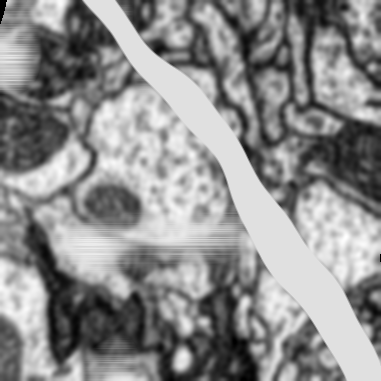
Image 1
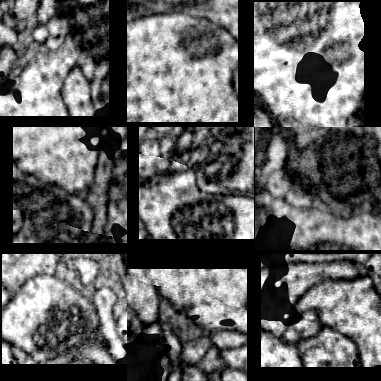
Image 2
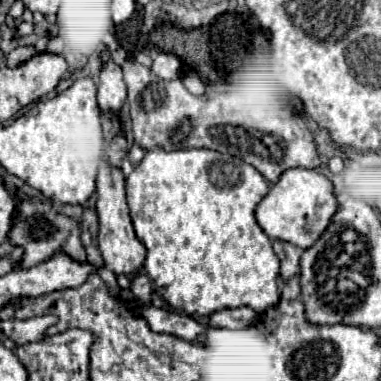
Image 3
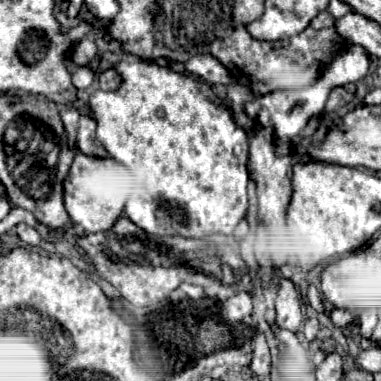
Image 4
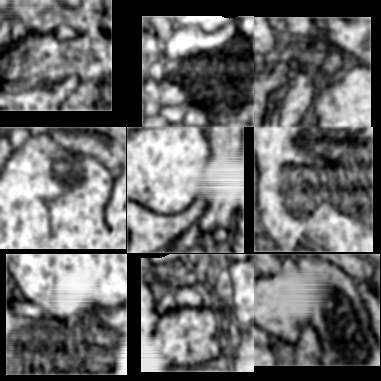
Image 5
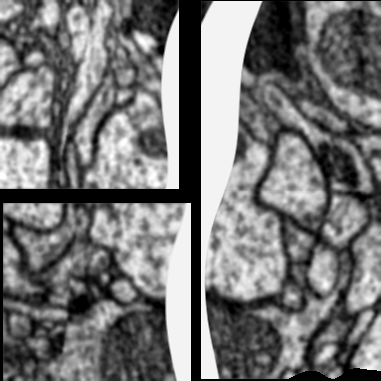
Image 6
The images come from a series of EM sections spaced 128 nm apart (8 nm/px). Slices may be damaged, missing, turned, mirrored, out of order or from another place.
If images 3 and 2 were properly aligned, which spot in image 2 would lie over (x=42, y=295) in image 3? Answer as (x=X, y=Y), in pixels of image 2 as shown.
(x=318, y=285)

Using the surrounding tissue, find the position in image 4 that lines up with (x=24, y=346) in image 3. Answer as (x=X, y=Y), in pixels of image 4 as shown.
(x=332, y=12)

